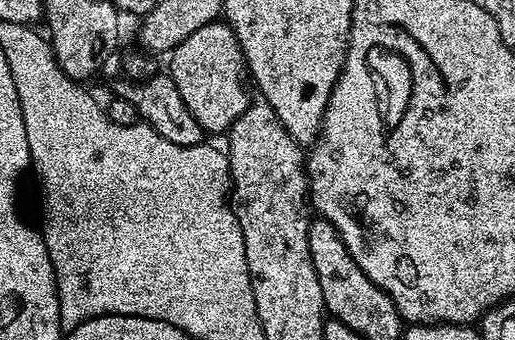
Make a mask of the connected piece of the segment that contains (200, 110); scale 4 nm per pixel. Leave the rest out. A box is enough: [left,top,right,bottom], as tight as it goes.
[169,22,249,133]

